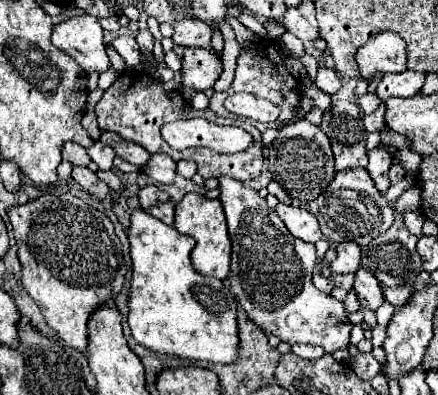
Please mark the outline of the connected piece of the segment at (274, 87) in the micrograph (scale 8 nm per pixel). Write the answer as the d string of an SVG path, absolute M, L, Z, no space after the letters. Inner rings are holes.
M260 40L254 48L242 48L240 50L240 56L238 56L238 64L236 64L236 76L234 76L234 82L232 86L226 90L226 92L214 92L214 96L210 98L210 110L214 110L218 116L220 114L226 114L224 110L224 100L236 92L248 92L248 94L254 94L258 98L266 98L270 100L272 104L276 104L280 109L280 114L277 120L271 124L260 124L260 122L254 122L255 128L258 128L260 132L268 130L268 128L280 128L284 124L288 124L294 116L294 112L300 110L300 82L296 76L292 76L288 70L286 70L286 64L284 64L284 54L280 52L278 44L274 40Z

